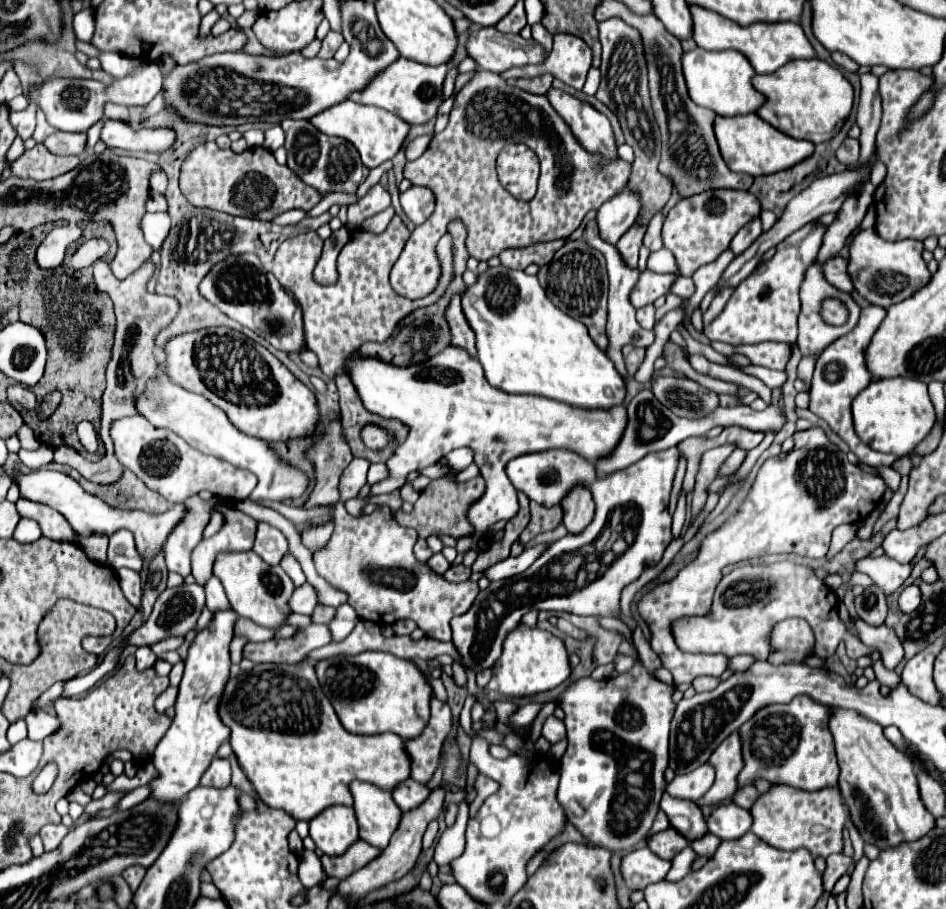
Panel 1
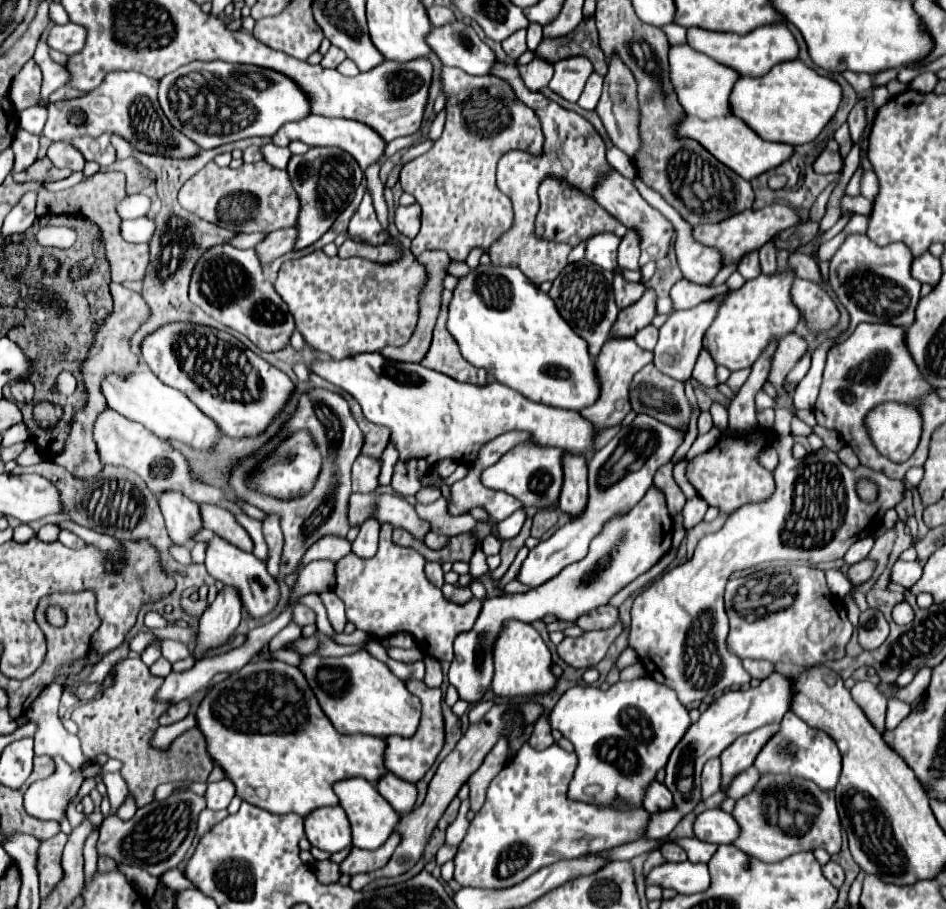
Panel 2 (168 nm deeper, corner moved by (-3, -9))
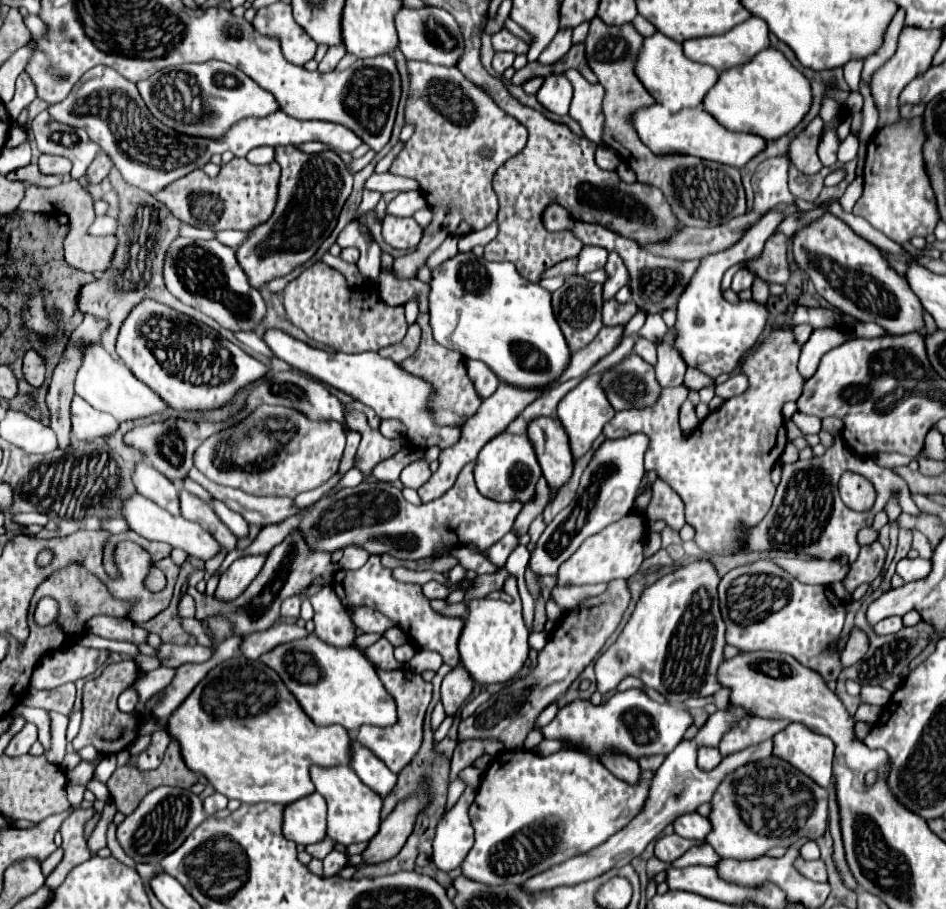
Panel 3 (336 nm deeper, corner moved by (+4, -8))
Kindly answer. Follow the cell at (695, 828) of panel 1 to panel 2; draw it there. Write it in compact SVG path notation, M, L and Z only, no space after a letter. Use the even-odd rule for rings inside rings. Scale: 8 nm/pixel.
M653 780L647 790L645 790L645 798L643 798L643 808L647 812L657 812L657 810L667 810L669 806L673 806L673 796L671 792L657 780Z

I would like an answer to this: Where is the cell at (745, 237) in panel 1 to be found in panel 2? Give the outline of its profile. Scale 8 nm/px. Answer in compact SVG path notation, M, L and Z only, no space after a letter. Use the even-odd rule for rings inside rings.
M749 252L743 256L737 272L745 278L745 280L753 280L761 274L761 268L759 268L759 258L757 258L757 252Z

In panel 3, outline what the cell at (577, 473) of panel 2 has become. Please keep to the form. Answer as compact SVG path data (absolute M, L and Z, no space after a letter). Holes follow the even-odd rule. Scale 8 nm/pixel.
M538 417L530 423L528 437L536 449L538 463L550 489L566 485L574 471L574 457L562 425L552 417Z

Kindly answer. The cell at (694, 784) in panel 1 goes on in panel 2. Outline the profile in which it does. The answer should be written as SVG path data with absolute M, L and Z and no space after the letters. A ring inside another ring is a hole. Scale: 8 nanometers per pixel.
M711 758L705 764L703 776L701 776L701 786L703 786L703 800L721 788L721 760L719 758Z

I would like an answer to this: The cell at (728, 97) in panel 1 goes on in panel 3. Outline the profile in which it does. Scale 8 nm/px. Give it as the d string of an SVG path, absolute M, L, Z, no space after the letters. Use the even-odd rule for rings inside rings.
M654 33L652 37L644 39L636 63L636 75L642 81L642 85L650 91L650 95L656 99L656 103L678 113L682 109L700 107L706 93L716 85L720 73L710 65L690 61L682 53L682 45L678 45L678 41L670 41L670 37L662 37L662 33Z

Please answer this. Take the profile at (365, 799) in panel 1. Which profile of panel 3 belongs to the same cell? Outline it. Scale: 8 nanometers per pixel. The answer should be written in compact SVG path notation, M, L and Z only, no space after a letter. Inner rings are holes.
M336 767L336 769L310 769L312 783L316 791L328 803L328 835L342 845L350 843L366 843L370 841L380 827L380 811L382 811L382 797L366 787L352 767Z

